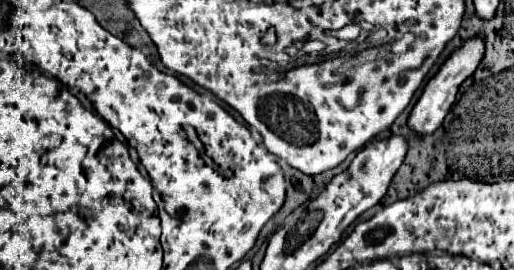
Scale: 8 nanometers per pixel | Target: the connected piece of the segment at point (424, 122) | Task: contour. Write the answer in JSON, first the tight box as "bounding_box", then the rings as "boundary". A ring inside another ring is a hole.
{"bounding_box":[408,35,484,135],"boundary":[[[478,35],[478,37],[470,37],[462,43],[462,47],[458,47],[456,51],[452,51],[452,55],[444,61],[444,65],[438,69],[438,73],[434,77],[428,79],[424,91],[422,91],[422,97],[418,99],[418,103],[414,105],[412,113],[410,113],[410,119],[408,119],[408,125],[418,133],[418,135],[430,135],[434,133],[440,123],[444,121],[444,117],[448,115],[450,107],[454,105],[456,101],[456,93],[458,93],[458,87],[460,83],[464,83],[474,71],[476,67],[480,65],[480,59],[484,57],[484,35]]]}

